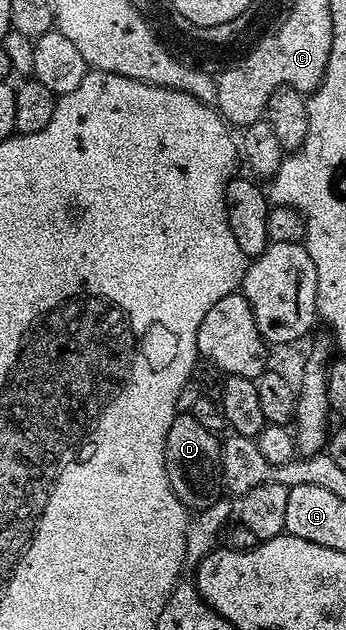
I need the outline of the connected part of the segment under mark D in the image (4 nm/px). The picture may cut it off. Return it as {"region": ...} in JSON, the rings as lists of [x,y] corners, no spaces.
{"region":[[[179,413],[173,419],[169,435],[165,435],[165,471],[177,499],[188,510],[198,511],[220,500],[221,485],[217,480],[221,473],[220,452],[220,438],[205,431],[205,427],[201,427],[201,423],[197,423],[197,419],[193,419],[190,413]]]}

